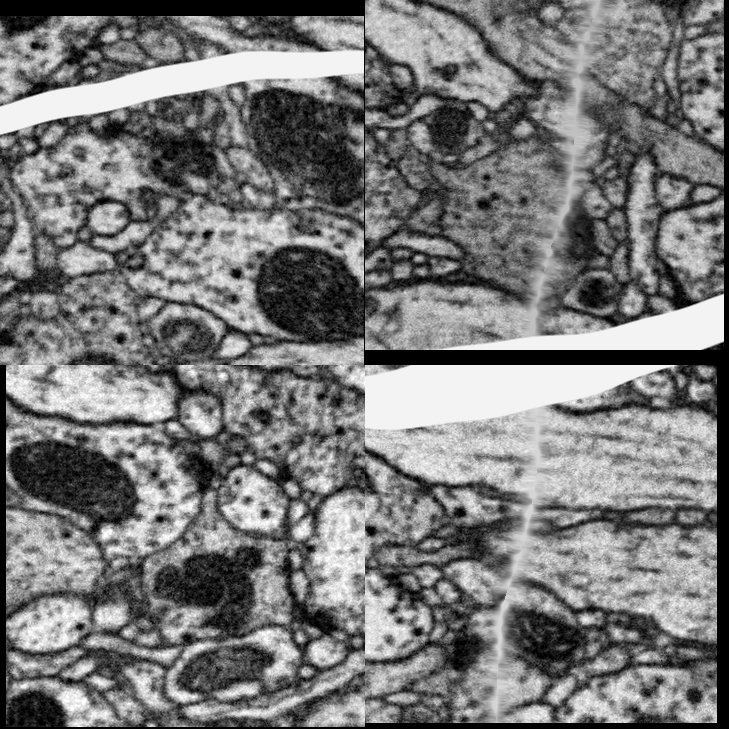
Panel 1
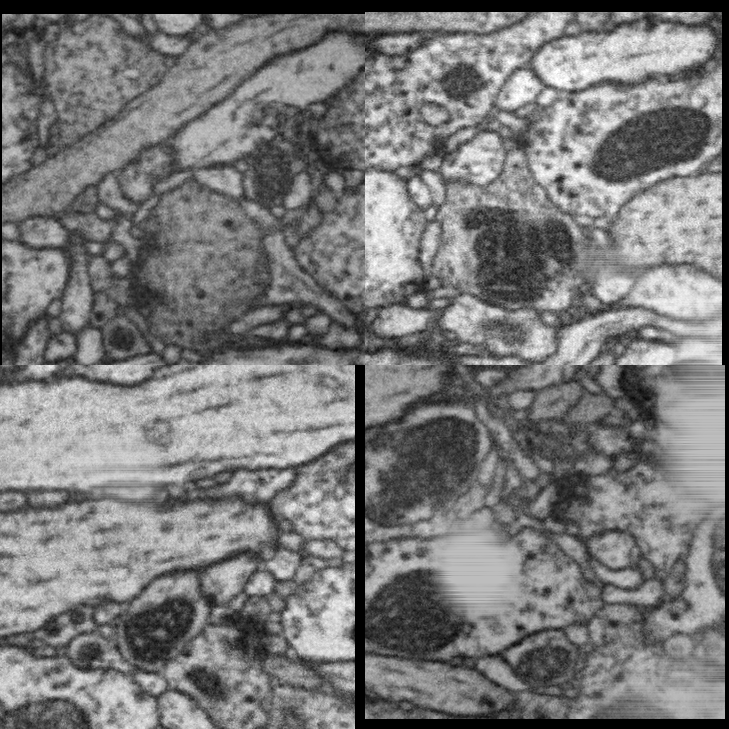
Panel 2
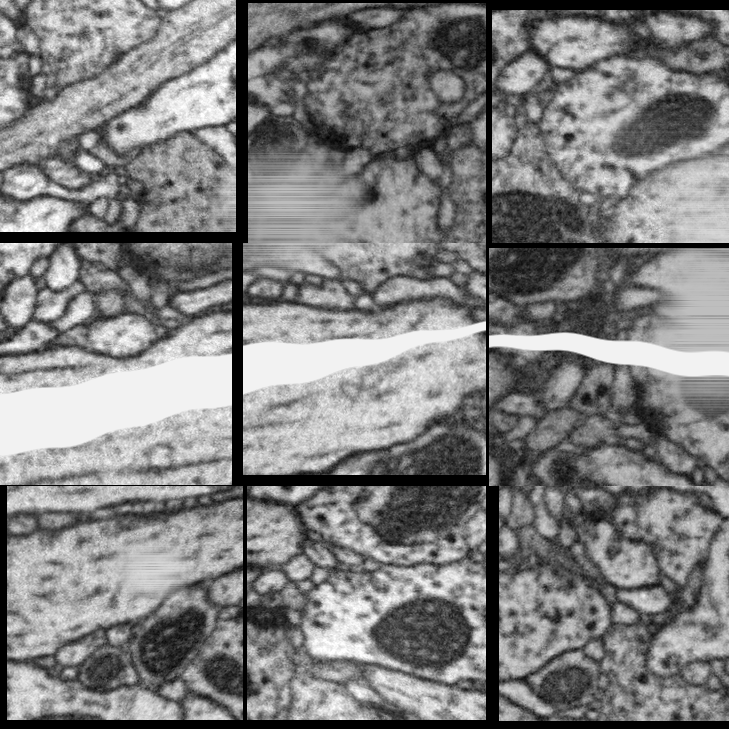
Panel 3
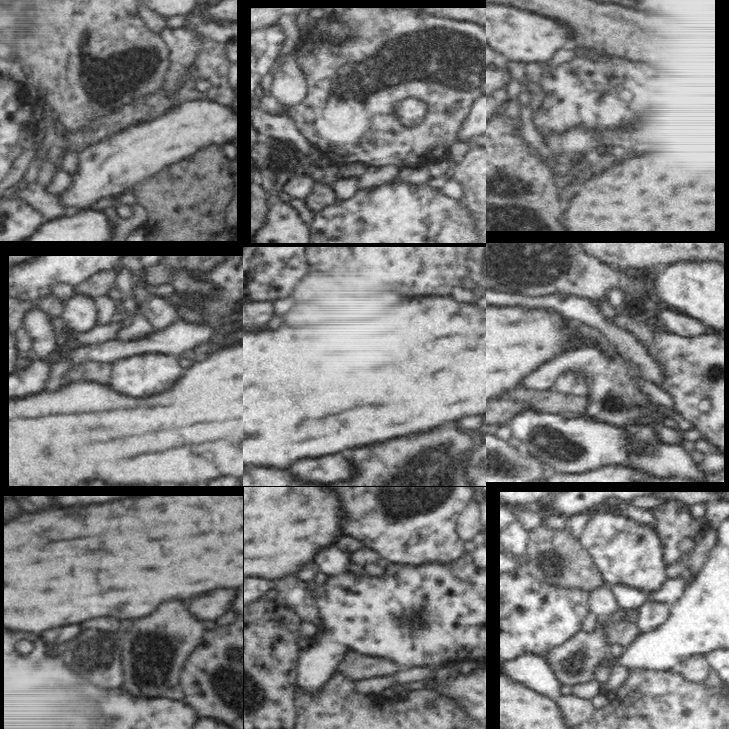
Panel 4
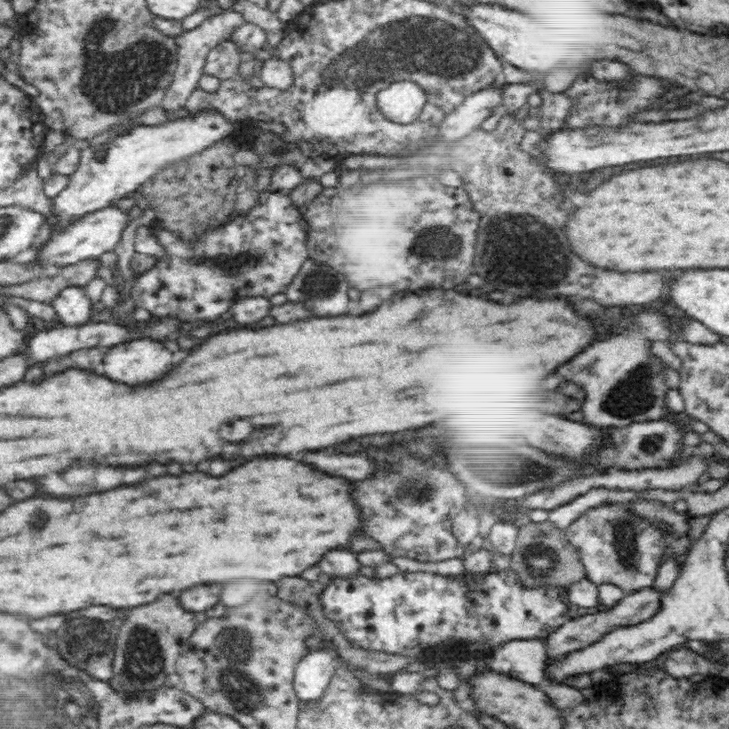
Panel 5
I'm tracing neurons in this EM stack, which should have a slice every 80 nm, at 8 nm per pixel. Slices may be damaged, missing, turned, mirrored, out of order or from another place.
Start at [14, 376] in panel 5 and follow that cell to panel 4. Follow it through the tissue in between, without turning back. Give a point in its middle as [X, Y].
[30, 379]

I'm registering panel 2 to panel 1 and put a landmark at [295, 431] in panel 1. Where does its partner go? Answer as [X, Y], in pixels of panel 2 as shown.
[429, 104]

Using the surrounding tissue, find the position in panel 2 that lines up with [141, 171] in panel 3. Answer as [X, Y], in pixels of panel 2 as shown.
[150, 217]

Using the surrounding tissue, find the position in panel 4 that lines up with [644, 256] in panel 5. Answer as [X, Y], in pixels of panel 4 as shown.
[639, 252]

